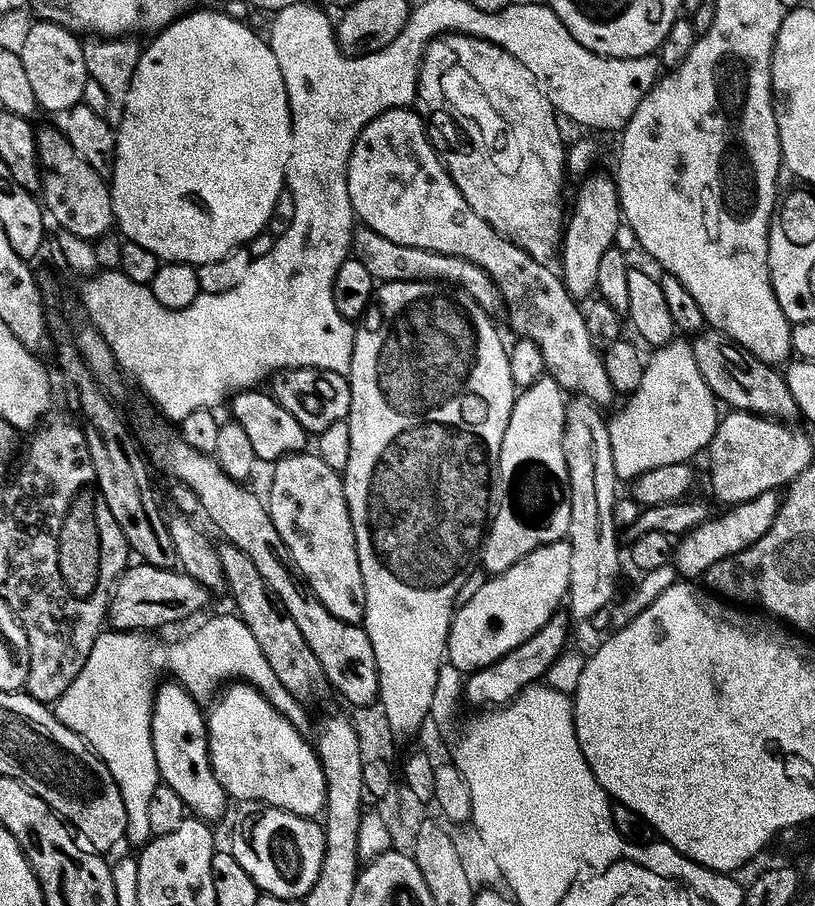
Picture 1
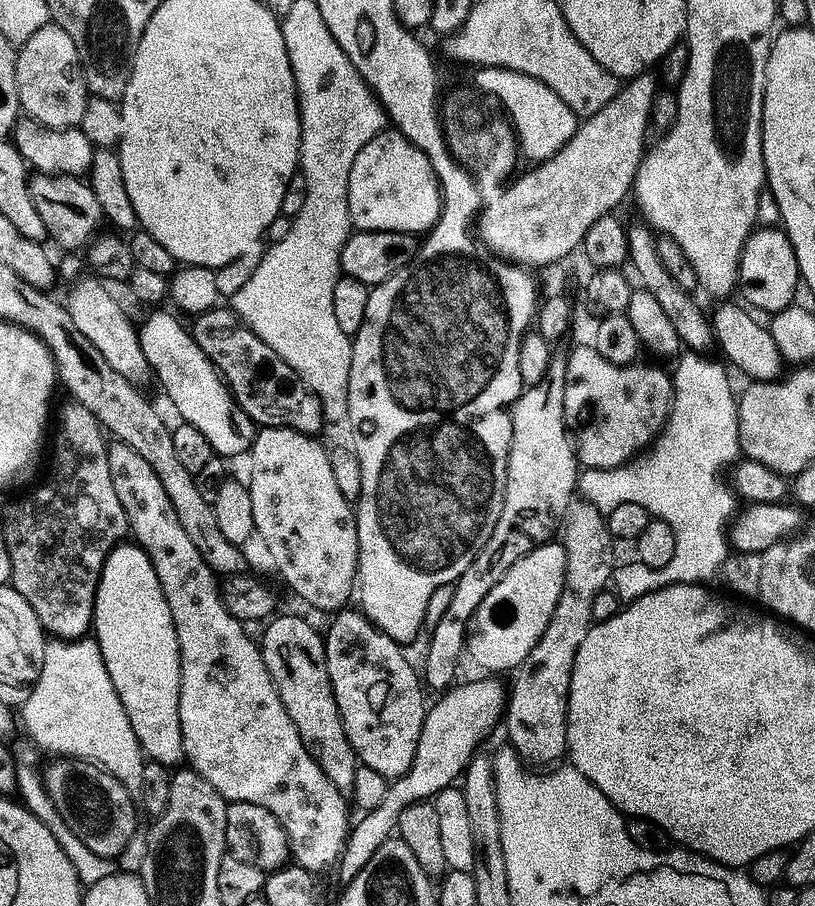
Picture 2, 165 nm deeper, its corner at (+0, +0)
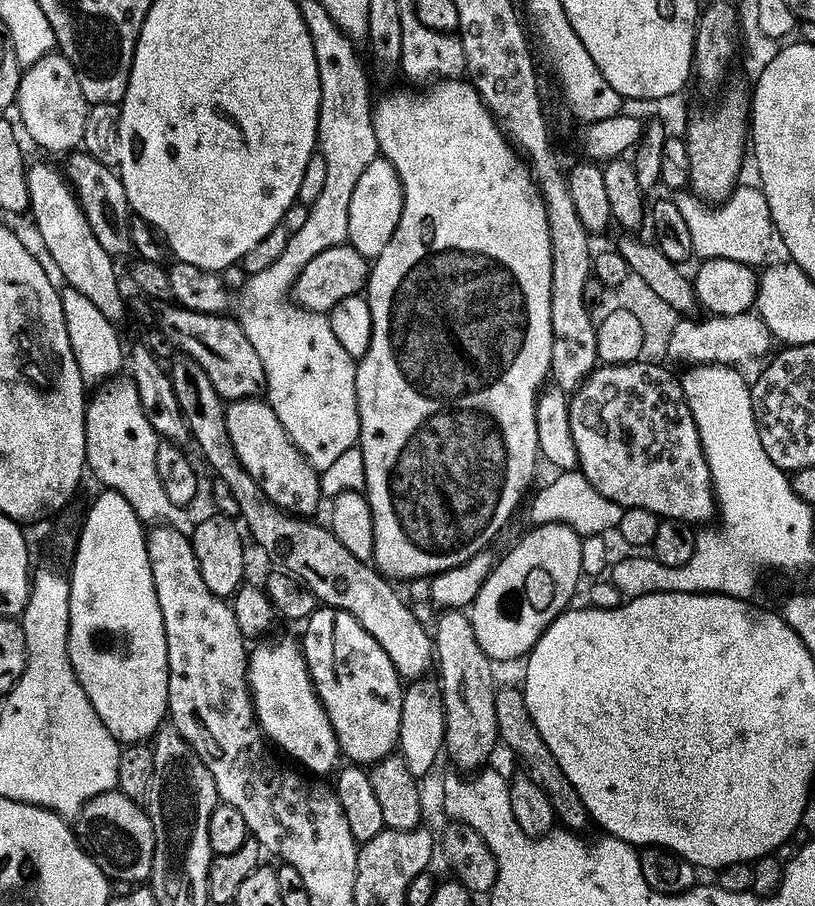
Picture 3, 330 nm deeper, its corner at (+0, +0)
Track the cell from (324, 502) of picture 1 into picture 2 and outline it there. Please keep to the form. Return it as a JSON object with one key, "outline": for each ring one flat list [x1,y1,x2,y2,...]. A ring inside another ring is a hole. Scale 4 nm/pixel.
{"outline":[[265,428,257,431,256,440,252,444,250,461,252,460,252,480,250,479,250,491,254,502,254,522,259,539,264,539,264,544,268,547,268,552,272,555,272,560,276,563,276,568,280,571,280,576,309,604,312,608,317,608,320,612,332,612,339,614,349,607,348,599,353,599,358,588,358,577,360,575,360,543,358,542,358,530,356,529,356,512,350,501,338,490,338,481,334,478,334,466,329,449,324,449,319,444,320,440,311,436,304,436,288,428]]}

